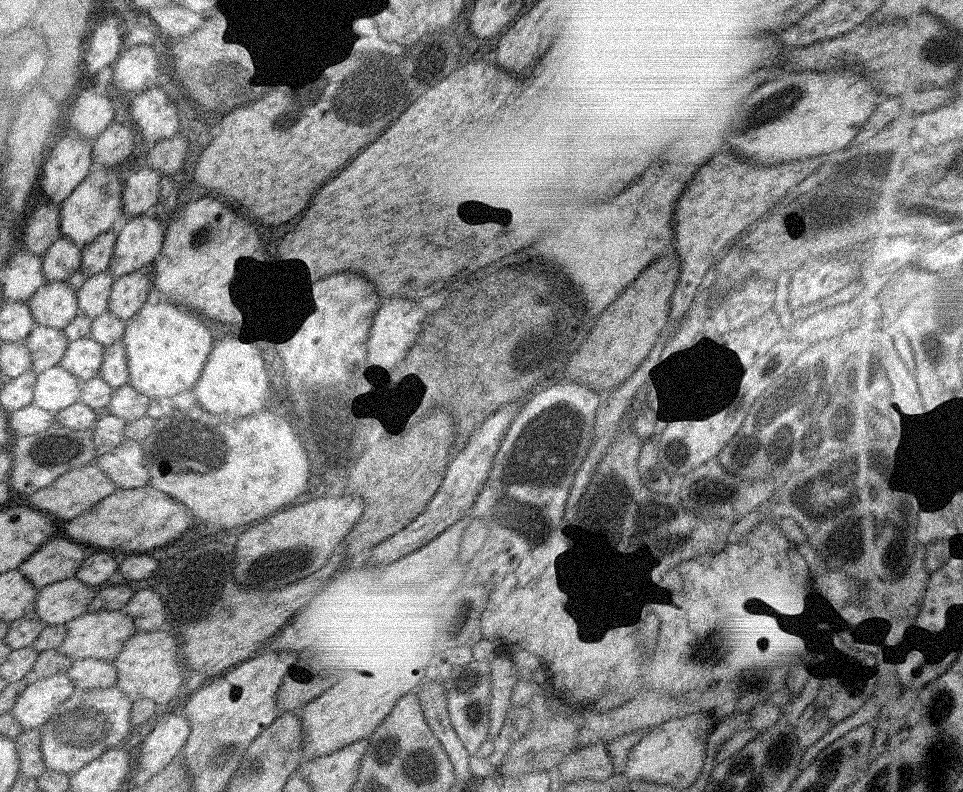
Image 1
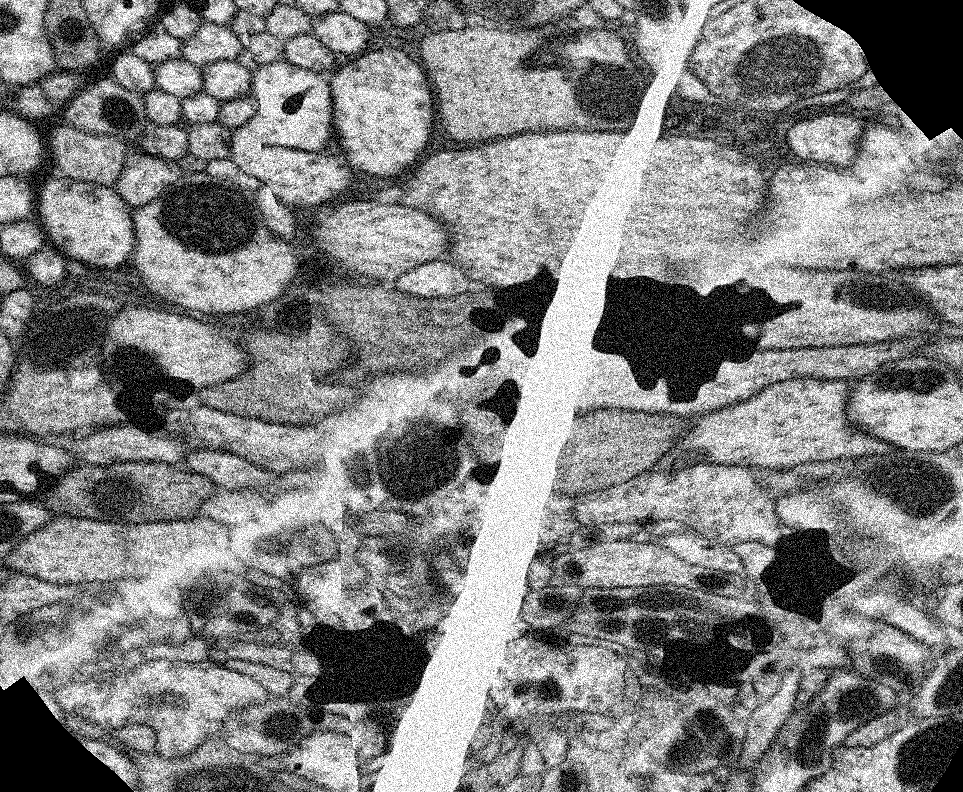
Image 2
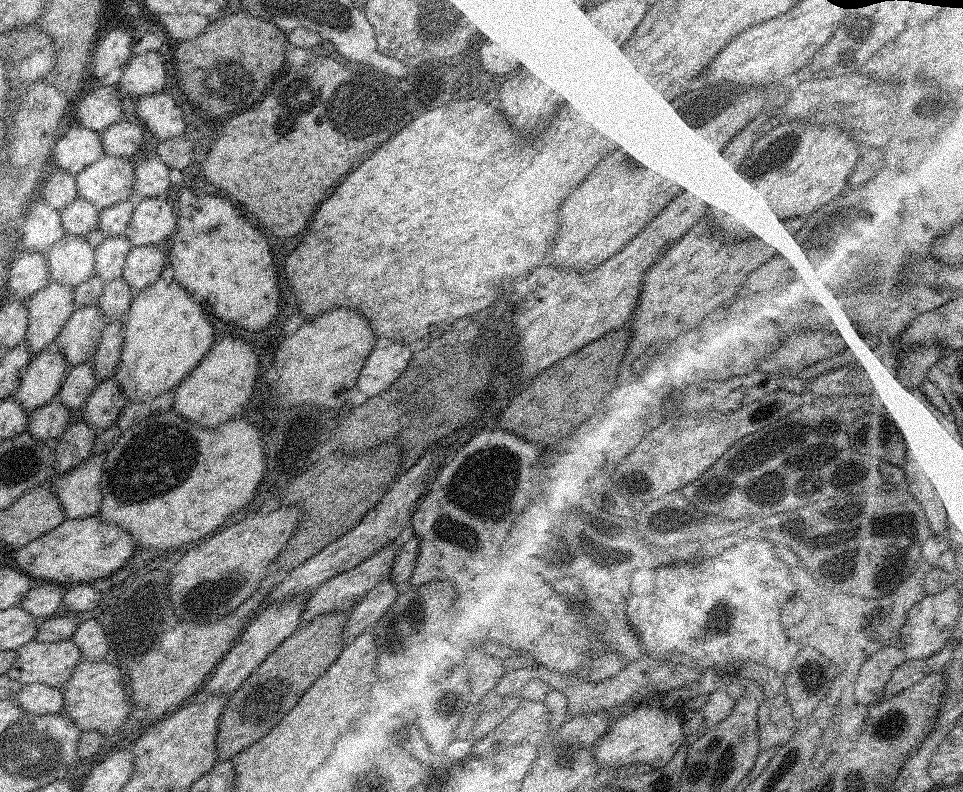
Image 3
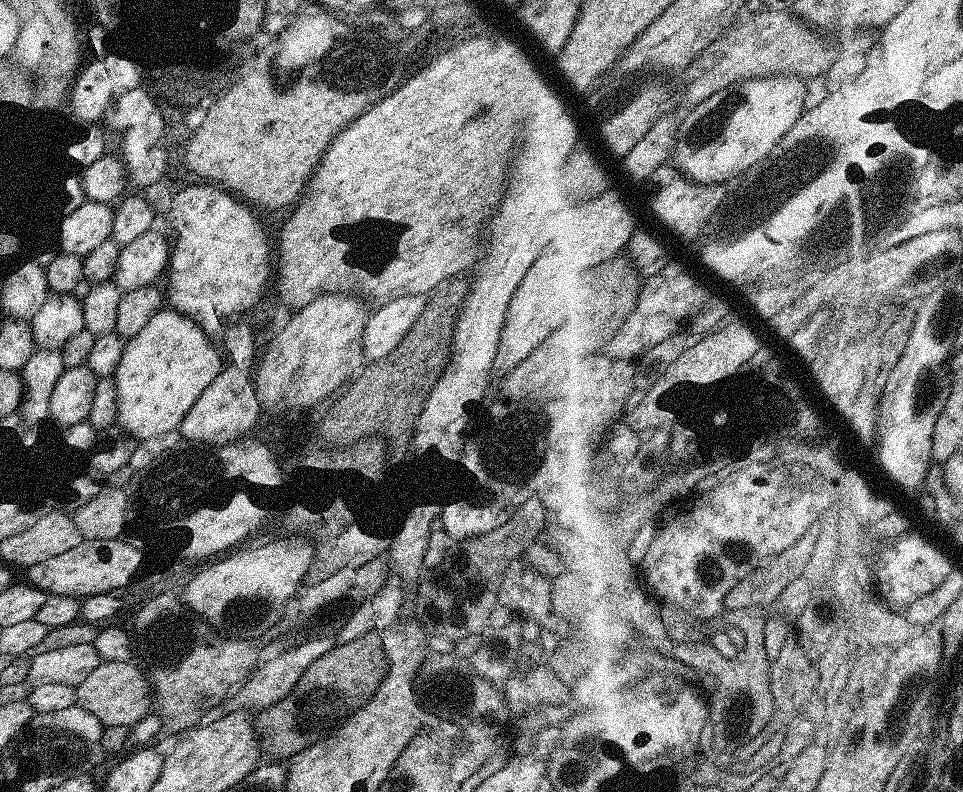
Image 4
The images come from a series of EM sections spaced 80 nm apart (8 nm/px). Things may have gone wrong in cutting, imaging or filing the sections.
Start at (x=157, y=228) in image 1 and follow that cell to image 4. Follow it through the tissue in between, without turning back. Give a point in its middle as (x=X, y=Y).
(x=141, y=262)

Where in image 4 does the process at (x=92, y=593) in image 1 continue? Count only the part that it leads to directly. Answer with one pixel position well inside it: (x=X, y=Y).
(x=17, y=639)

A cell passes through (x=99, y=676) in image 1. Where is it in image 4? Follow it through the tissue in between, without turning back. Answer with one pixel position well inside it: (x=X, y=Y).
(x=52, y=697)

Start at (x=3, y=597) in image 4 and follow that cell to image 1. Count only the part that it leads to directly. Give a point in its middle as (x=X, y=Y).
(x=59, y=560)

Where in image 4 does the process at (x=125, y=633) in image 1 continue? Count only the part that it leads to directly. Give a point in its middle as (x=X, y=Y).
(x=67, y=666)

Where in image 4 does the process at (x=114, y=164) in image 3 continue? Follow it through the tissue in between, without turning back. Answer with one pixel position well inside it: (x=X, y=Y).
(x=91, y=225)

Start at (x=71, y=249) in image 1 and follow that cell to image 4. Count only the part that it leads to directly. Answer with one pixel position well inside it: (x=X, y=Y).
(x=66, y=272)

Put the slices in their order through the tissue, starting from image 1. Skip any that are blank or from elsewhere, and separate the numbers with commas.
1, 3, 2, 4

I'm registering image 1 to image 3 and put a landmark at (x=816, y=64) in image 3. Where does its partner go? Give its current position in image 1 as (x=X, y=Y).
(x=803, y=26)

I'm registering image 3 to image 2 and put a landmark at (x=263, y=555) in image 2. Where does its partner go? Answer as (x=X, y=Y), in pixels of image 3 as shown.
(x=413, y=652)

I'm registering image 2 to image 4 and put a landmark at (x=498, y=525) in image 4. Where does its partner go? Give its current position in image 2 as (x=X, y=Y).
(x=347, y=501)

